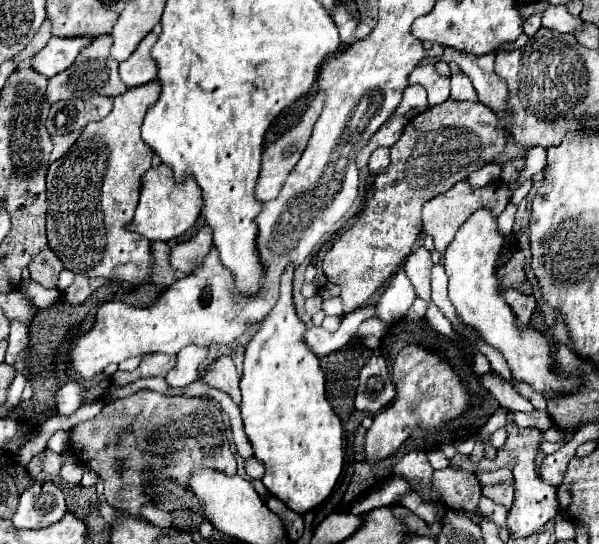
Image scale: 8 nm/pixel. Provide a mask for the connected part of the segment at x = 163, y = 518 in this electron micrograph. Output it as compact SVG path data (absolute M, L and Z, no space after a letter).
M146 505L142 509L142 517L156 527L170 527L172 525L172 515L168 511L162 511L162 509L152 507L152 505Z

